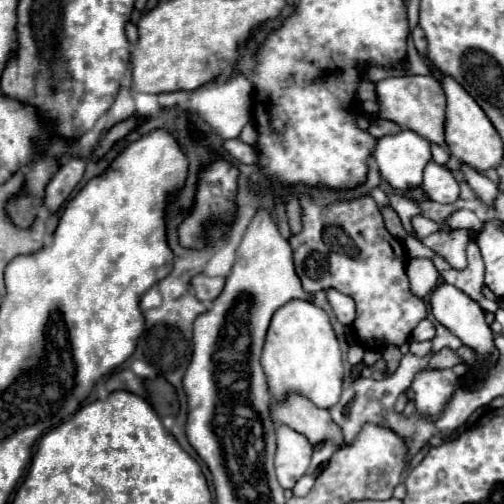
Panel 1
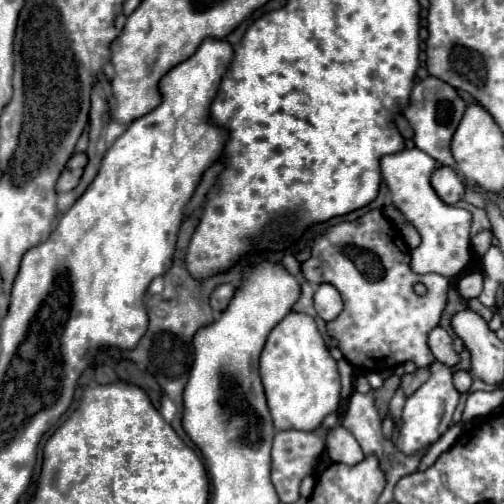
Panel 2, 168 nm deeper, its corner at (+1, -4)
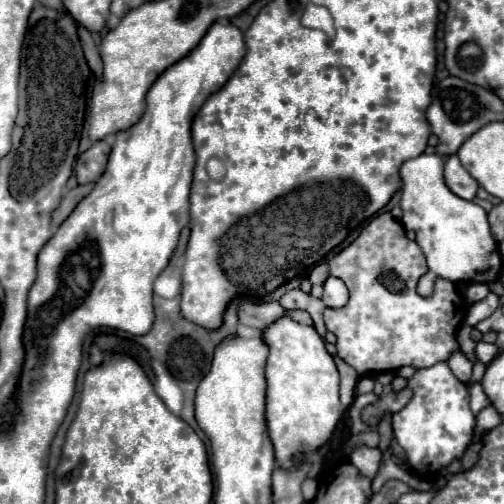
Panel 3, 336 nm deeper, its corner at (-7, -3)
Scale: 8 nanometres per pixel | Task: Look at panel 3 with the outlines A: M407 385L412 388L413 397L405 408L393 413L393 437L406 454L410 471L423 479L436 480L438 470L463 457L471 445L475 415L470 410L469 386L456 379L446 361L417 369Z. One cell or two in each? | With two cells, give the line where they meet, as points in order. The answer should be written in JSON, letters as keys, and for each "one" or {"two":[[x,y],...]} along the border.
{"A":"one"}

